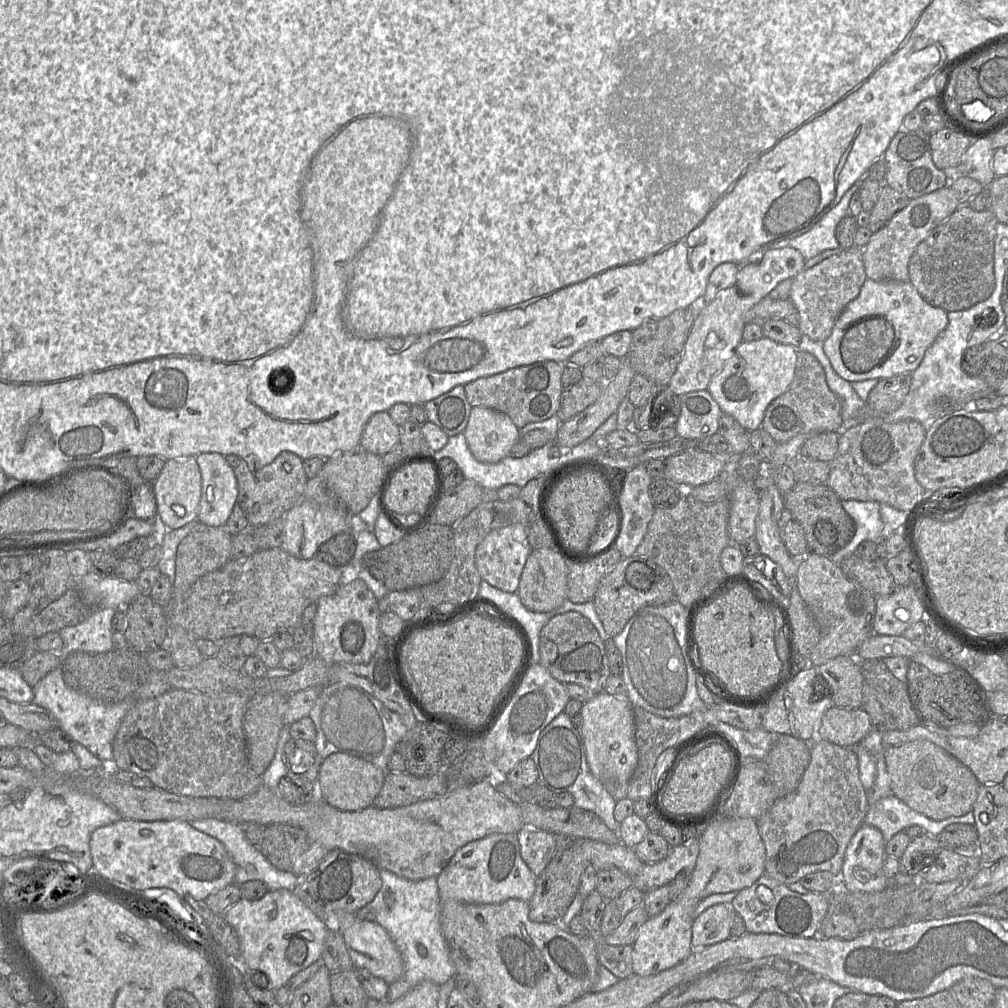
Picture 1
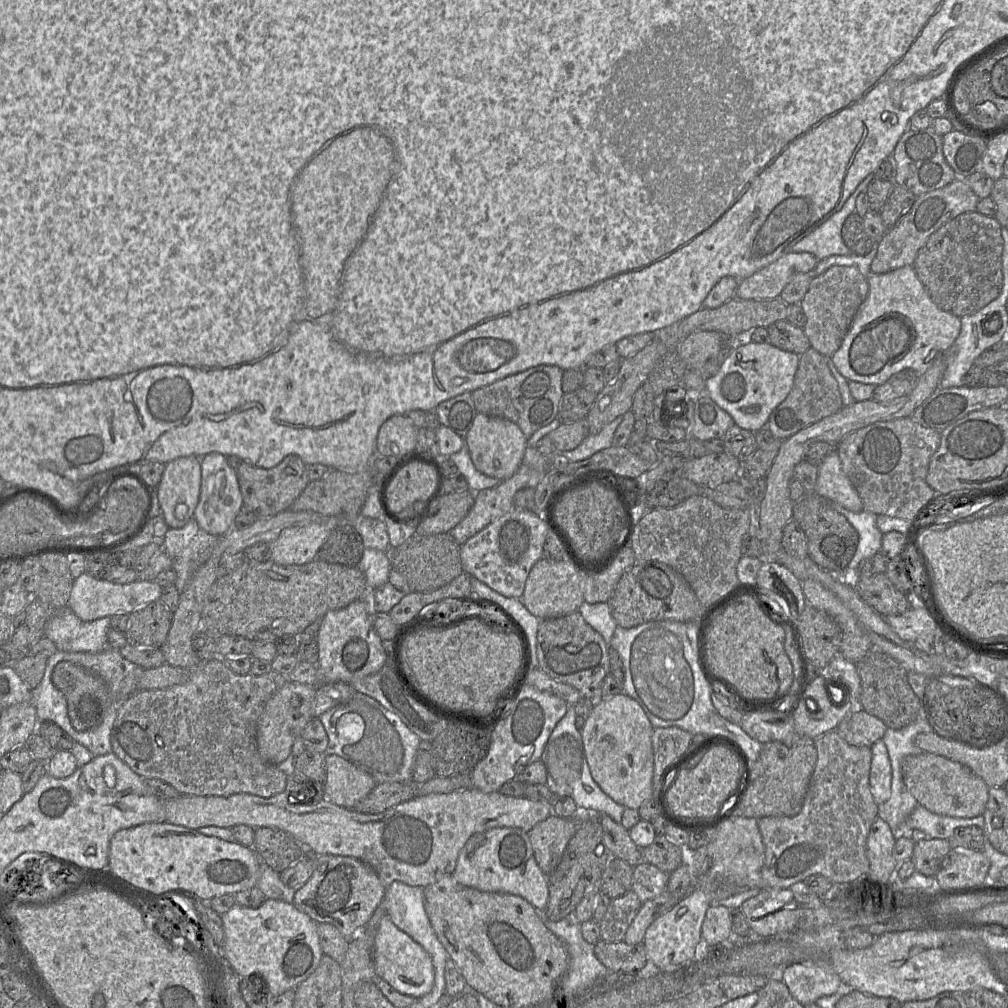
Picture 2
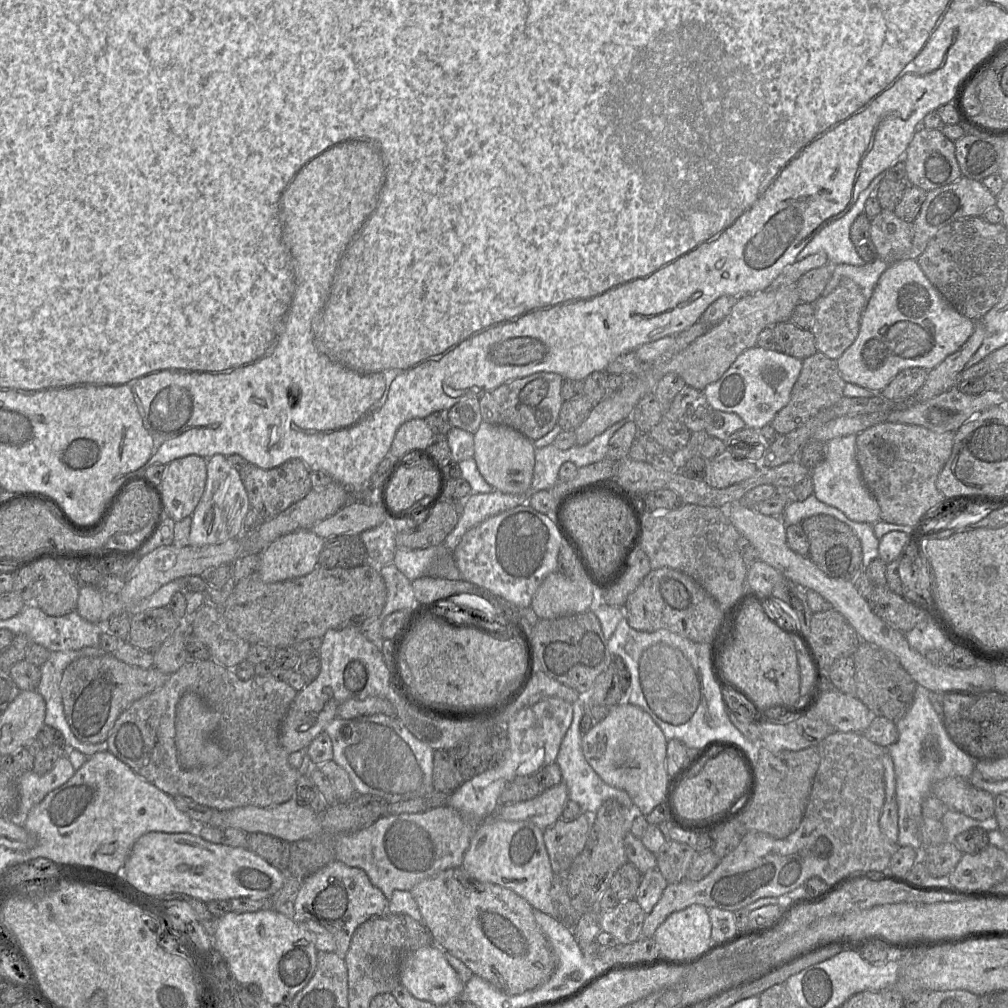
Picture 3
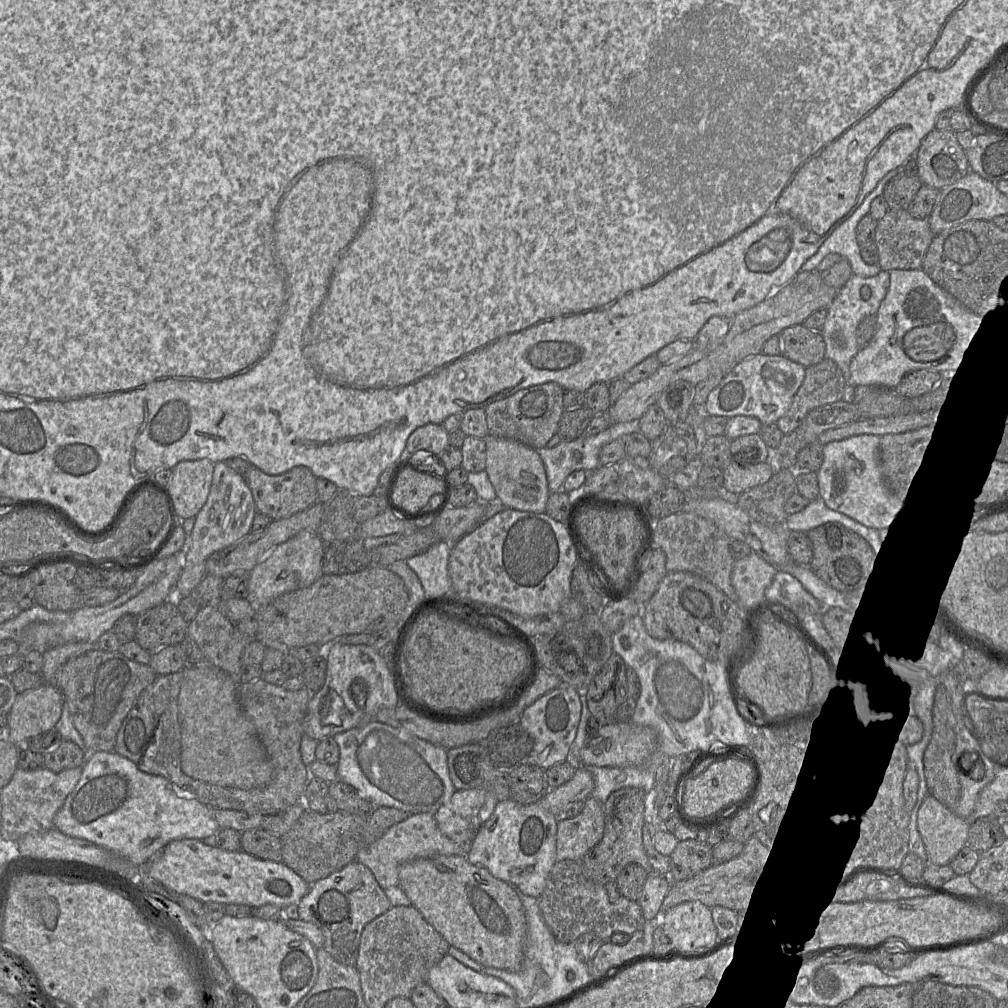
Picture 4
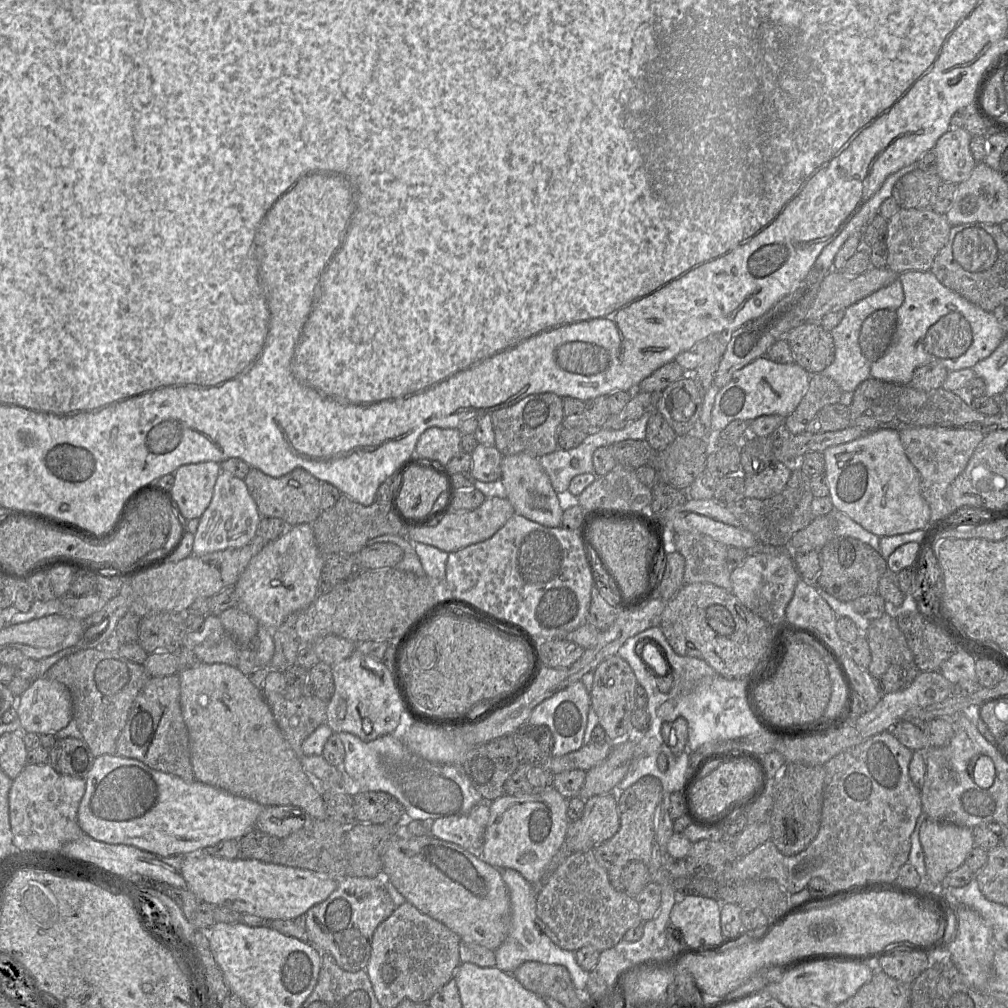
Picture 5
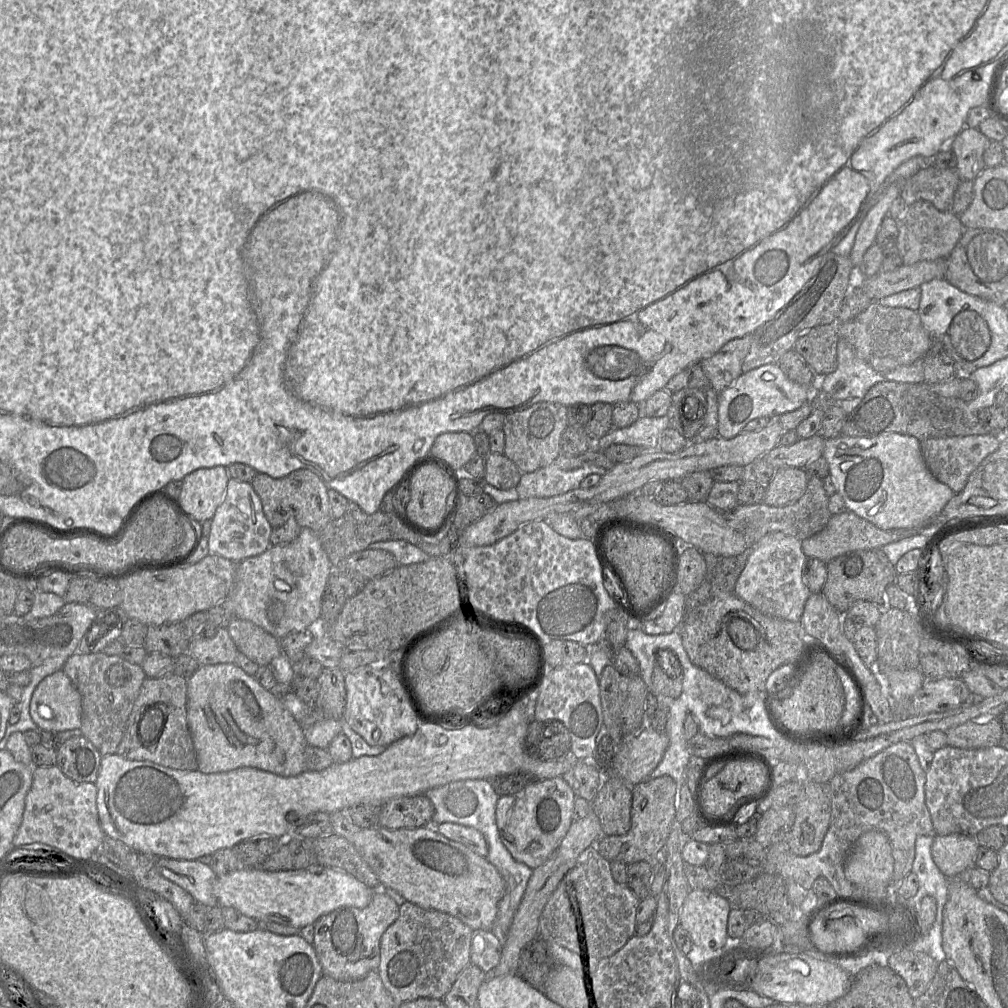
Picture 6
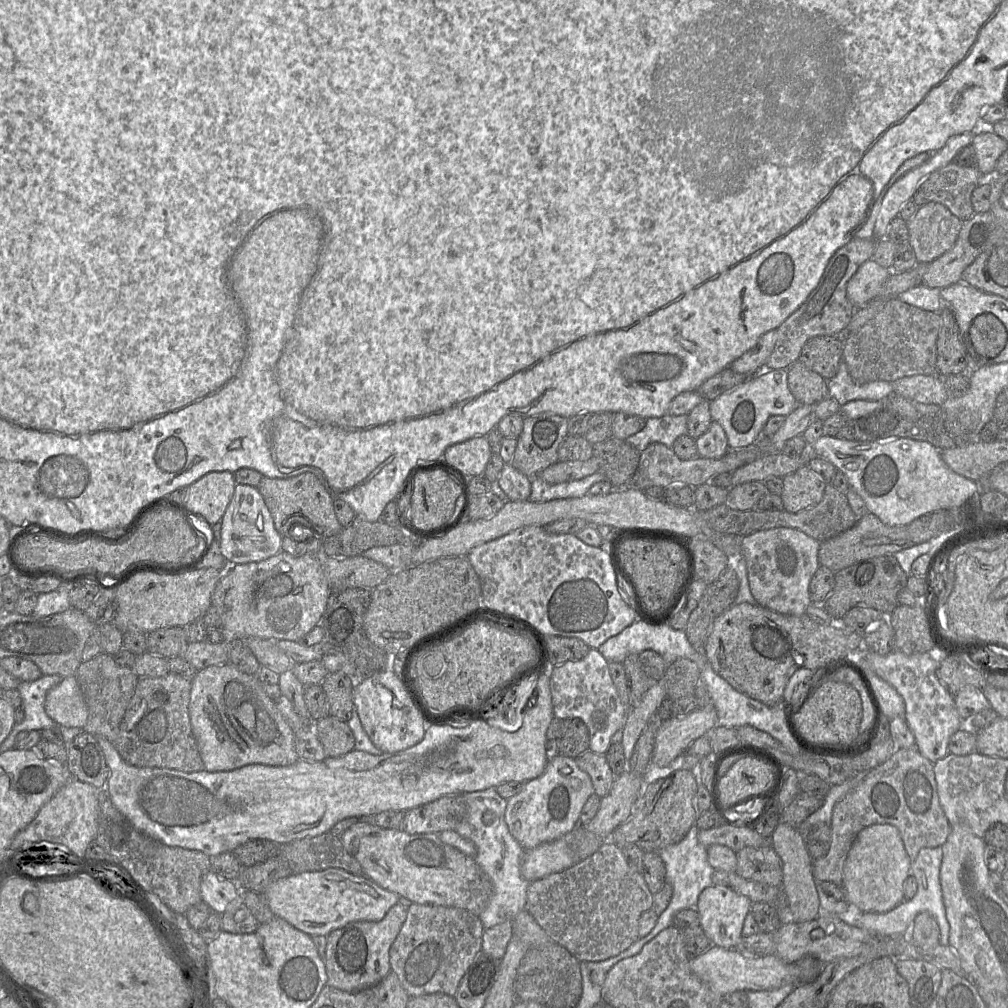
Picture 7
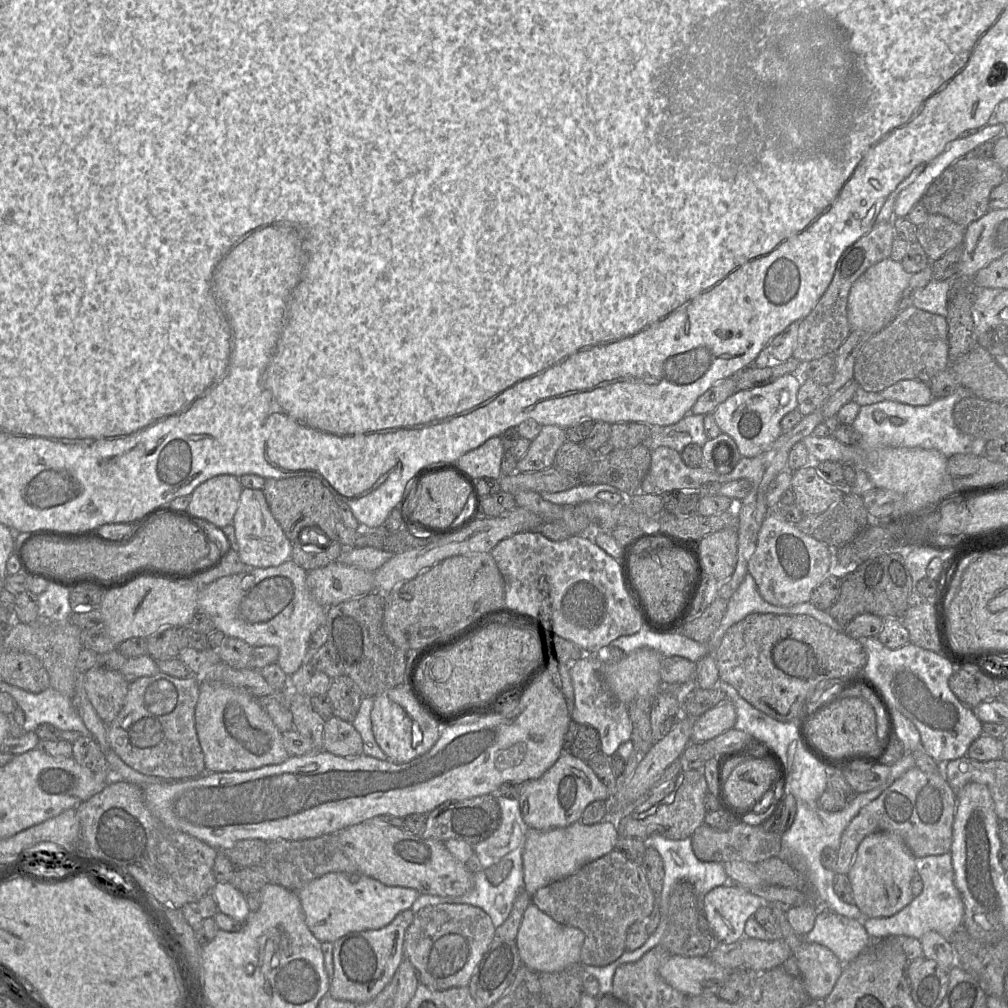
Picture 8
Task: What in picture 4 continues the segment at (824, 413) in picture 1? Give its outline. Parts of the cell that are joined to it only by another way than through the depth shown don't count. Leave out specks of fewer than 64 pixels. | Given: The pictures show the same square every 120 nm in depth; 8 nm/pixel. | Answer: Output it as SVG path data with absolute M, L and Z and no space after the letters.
M825 358L805 368L805 378L789 410L776 422L784 435L794 431L815 408L843 399L847 383L834 361Z

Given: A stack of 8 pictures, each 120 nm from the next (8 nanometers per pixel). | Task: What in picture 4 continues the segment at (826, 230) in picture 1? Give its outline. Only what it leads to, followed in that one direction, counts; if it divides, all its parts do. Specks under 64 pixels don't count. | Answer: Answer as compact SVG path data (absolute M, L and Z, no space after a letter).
M894 169L889 171L870 192L855 210L855 212L842 224L840 224L830 236L820 245L814 255L812 255L802 266L802 271L817 270L818 265L829 253L837 253L842 259L846 259L855 275L861 277L872 277L877 275L882 269L880 265L867 264L860 255L860 246L856 240L856 227L858 222L869 214L872 201L883 195L886 184L899 171Z

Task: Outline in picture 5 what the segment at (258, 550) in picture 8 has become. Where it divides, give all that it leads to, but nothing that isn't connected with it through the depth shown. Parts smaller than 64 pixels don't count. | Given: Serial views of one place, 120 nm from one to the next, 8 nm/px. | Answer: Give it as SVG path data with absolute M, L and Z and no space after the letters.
M221 471L215 483L211 501L199 518L199 525L194 534L192 555L202 556L218 550L247 545L255 538L261 518L244 479Z

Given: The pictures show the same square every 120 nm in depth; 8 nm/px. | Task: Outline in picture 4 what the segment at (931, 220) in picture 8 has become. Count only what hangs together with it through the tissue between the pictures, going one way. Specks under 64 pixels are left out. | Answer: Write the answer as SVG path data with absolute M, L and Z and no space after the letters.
M906 209L888 210L877 221L875 244L879 253L879 265L889 272L893 269L913 270L922 268L925 254L934 238L927 218L916 218Z

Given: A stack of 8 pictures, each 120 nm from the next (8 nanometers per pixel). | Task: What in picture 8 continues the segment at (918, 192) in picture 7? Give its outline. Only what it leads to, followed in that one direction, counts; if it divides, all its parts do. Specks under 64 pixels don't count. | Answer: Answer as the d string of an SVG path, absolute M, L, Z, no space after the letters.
M963 157L947 167L926 189L920 203L928 214L940 214L966 228L989 210L991 191L1006 179L993 158Z

